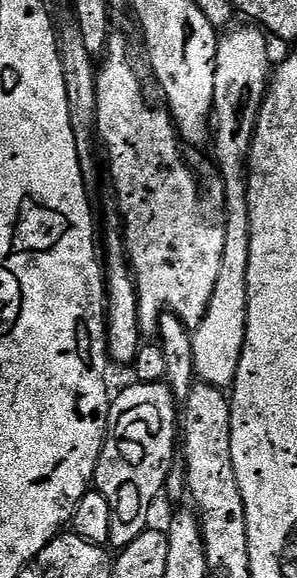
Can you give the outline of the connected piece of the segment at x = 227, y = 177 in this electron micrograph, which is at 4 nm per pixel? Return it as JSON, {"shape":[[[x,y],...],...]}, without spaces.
{"shape":[[[252,29],[253,31],[233,31],[230,30],[230,35],[222,34],[217,45],[217,64],[215,65],[215,97],[213,98],[213,113],[212,118],[215,120],[215,130],[211,135],[211,148],[217,154],[217,167],[221,170],[221,187],[225,190],[223,194],[223,206],[225,209],[225,236],[223,237],[223,262],[219,268],[219,277],[215,281],[215,290],[211,293],[211,301],[207,305],[207,313],[203,317],[203,321],[199,321],[199,325],[192,328],[193,348],[195,349],[195,376],[200,382],[207,385],[215,385],[222,389],[232,388],[235,377],[239,373],[239,357],[243,357],[243,345],[247,337],[247,305],[249,304],[249,294],[247,293],[247,263],[251,261],[251,209],[249,208],[249,154],[253,148],[253,138],[255,137],[255,129],[259,121],[259,113],[261,106],[265,104],[265,93],[267,84],[271,79],[271,67],[269,71],[269,43],[260,30]]]}

